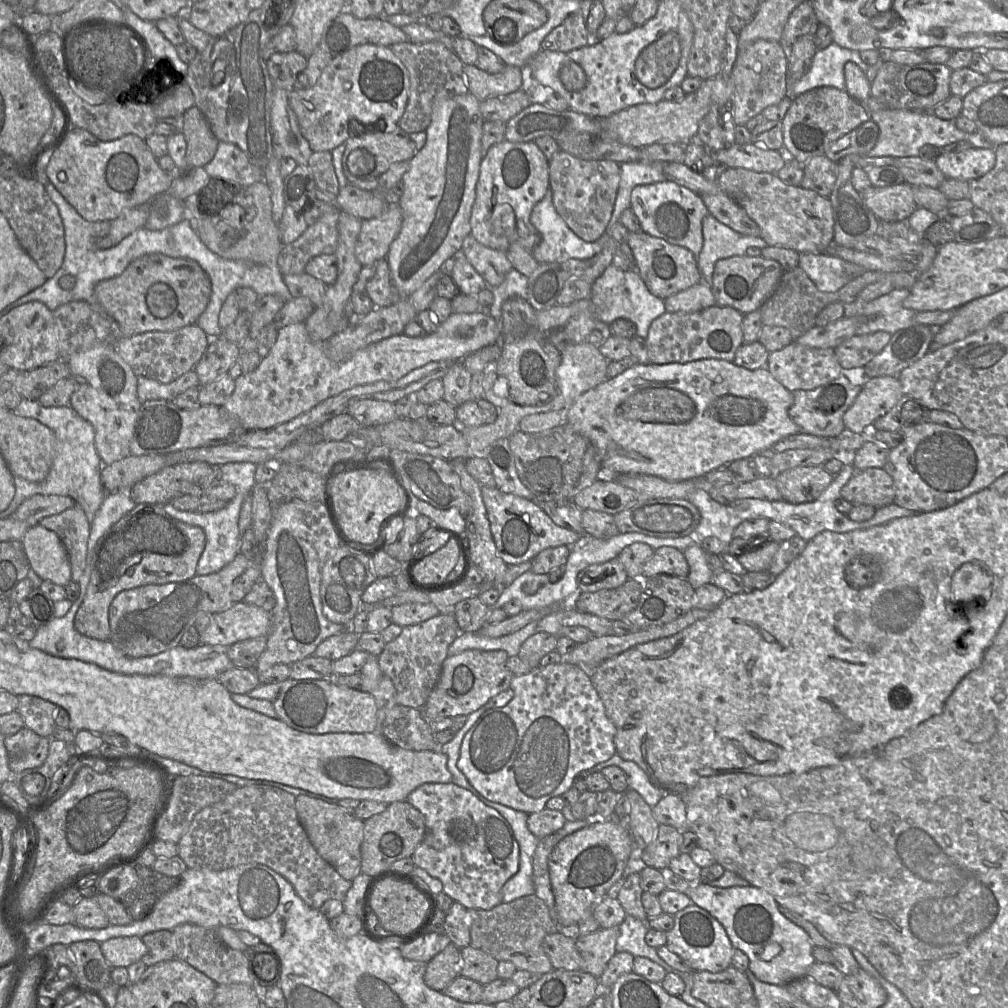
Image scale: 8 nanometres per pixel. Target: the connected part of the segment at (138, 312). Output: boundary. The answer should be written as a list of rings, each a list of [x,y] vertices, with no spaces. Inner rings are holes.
[[[153,253],[134,260],[120,275],[99,281],[94,293],[103,311],[118,322],[122,336],[131,337],[195,324],[209,303],[211,282],[197,262]]]

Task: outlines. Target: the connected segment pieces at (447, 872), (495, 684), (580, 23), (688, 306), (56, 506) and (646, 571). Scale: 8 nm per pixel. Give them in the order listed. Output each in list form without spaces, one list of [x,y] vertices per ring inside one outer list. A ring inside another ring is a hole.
[[[453,782],[422,784],[406,801],[422,813],[425,821],[424,838],[411,857],[415,866],[439,879],[443,892],[467,910],[489,910],[501,904],[502,888],[517,873],[520,864],[519,844],[508,821],[469,790]]]
[[[465,650],[448,656],[441,667],[441,677],[420,709],[428,720],[468,716],[479,709],[490,698],[510,688],[512,672],[506,667],[508,654],[503,650]]]
[[[573,12],[544,38],[541,50],[567,53],[589,45],[591,40],[582,12]]]
[[[703,280],[663,300],[667,312],[696,312],[716,305],[711,287]]]
[[[35,494],[24,500],[8,518],[34,525],[44,517],[59,514],[75,506],[75,500],[69,496]]]
[[[661,547],[643,565],[641,580],[660,574],[686,579],[688,573],[689,565],[682,551],[673,547]]]

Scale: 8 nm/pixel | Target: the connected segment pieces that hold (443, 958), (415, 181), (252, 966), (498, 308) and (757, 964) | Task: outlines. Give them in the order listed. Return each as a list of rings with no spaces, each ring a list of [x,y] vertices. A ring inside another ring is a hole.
[[[448,944],[427,963],[425,984],[435,991],[443,991],[459,975],[460,963],[461,949]]]
[[[471,93],[454,96],[433,107],[431,122],[425,131],[426,143],[409,160],[408,168],[401,179],[403,193],[397,203],[402,210],[402,225],[385,258],[389,264],[397,300],[408,298],[439,271],[446,260],[460,252],[464,238],[471,232],[470,217],[482,161],[481,137],[484,122],[480,101]]]
[[[261,942],[258,945],[247,947],[243,952],[254,987],[266,990],[278,985],[281,975],[281,961],[273,948]]]
[[[515,268],[507,274],[505,280],[496,287],[489,287],[494,299],[489,307],[488,315],[497,322],[501,321],[502,304],[511,297],[520,297],[528,300],[528,277],[518,272]]]
[[[695,883],[686,895],[692,903],[709,912],[723,925],[733,947],[748,956],[749,970],[757,979],[768,984],[786,986],[794,980],[807,976],[810,966],[815,962],[812,955],[814,944],[805,930],[780,912],[776,900],[765,890],[750,885],[718,888],[704,883]]]

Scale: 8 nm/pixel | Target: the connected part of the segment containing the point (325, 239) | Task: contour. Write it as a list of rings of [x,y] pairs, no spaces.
[[[334,205],[334,209],[324,212],[295,241],[283,244],[277,257],[277,265],[282,275],[301,274],[305,272],[305,266],[311,258],[334,254],[340,212]]]

